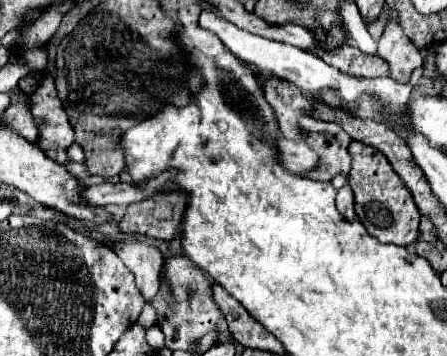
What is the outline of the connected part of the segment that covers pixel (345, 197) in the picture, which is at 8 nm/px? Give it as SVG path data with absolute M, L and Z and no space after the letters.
M348 184L338 190L336 208L338 208L338 212L340 212L346 220L354 220L354 218L356 218L356 212L354 212L354 194L352 194L352 190L350 190Z

